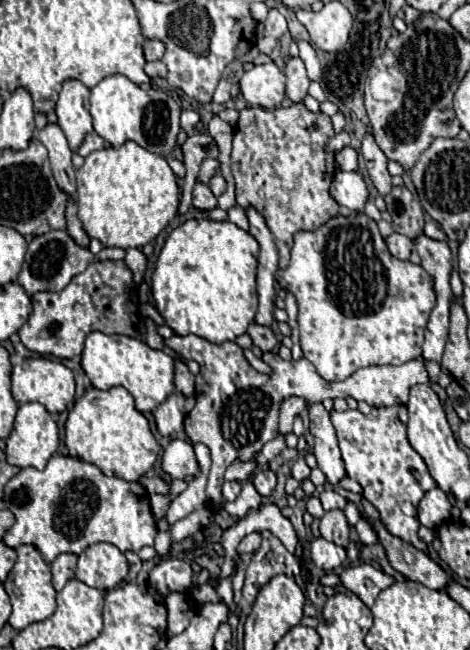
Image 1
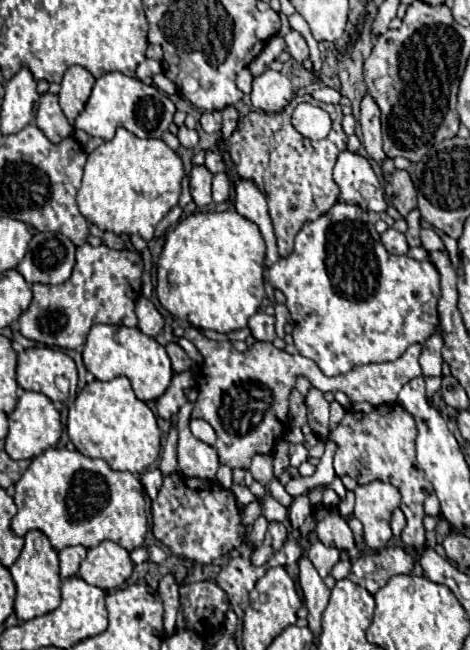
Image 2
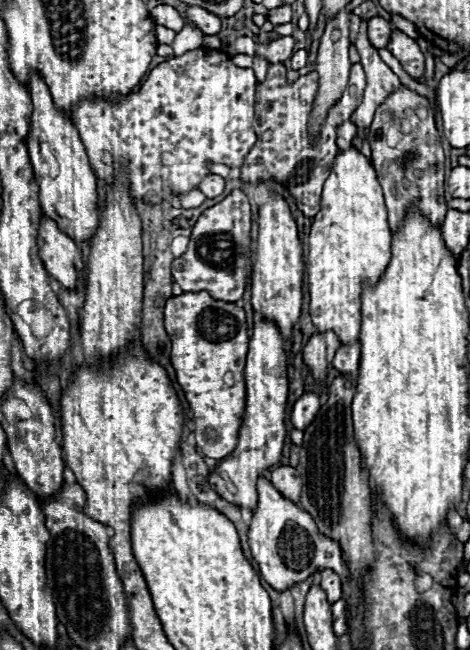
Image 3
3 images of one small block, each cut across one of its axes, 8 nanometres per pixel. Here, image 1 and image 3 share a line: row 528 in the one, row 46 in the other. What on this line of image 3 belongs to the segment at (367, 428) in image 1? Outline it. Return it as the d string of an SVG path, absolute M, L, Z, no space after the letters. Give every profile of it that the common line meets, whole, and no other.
M394 30L392 38L388 42L388 50L398 58L402 68L412 78L422 78L422 74L424 74L424 54L420 52L416 40L408 38L400 30Z

